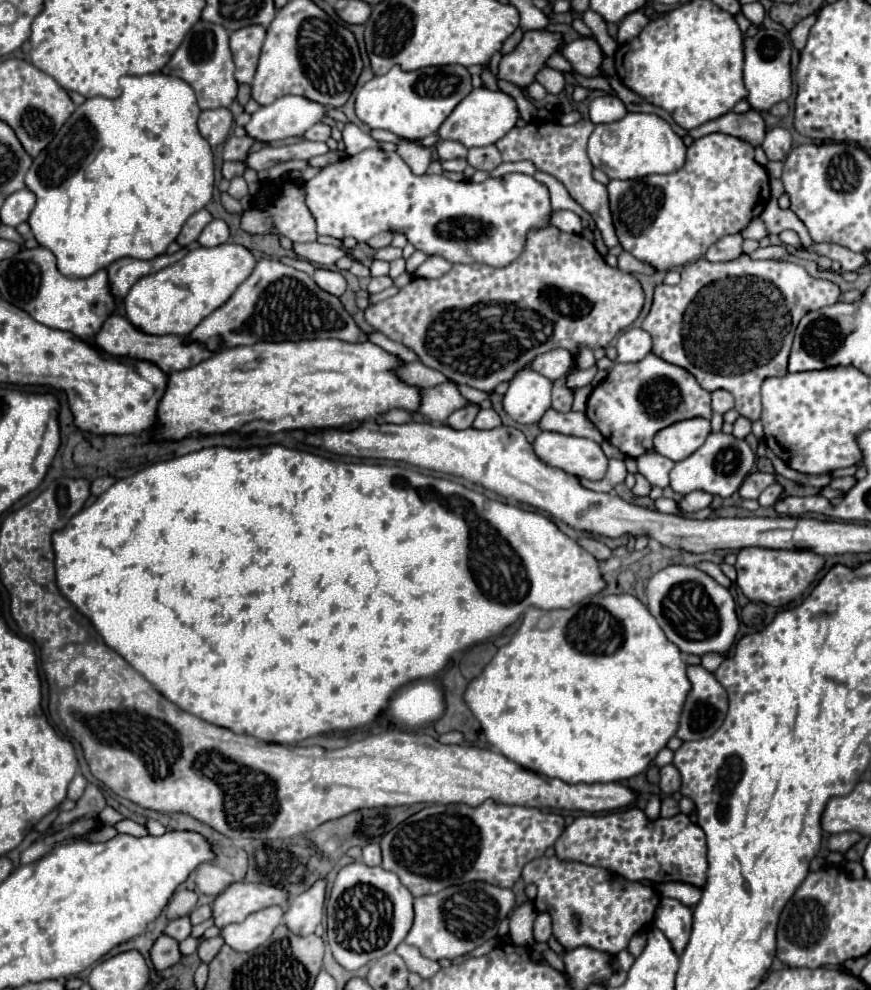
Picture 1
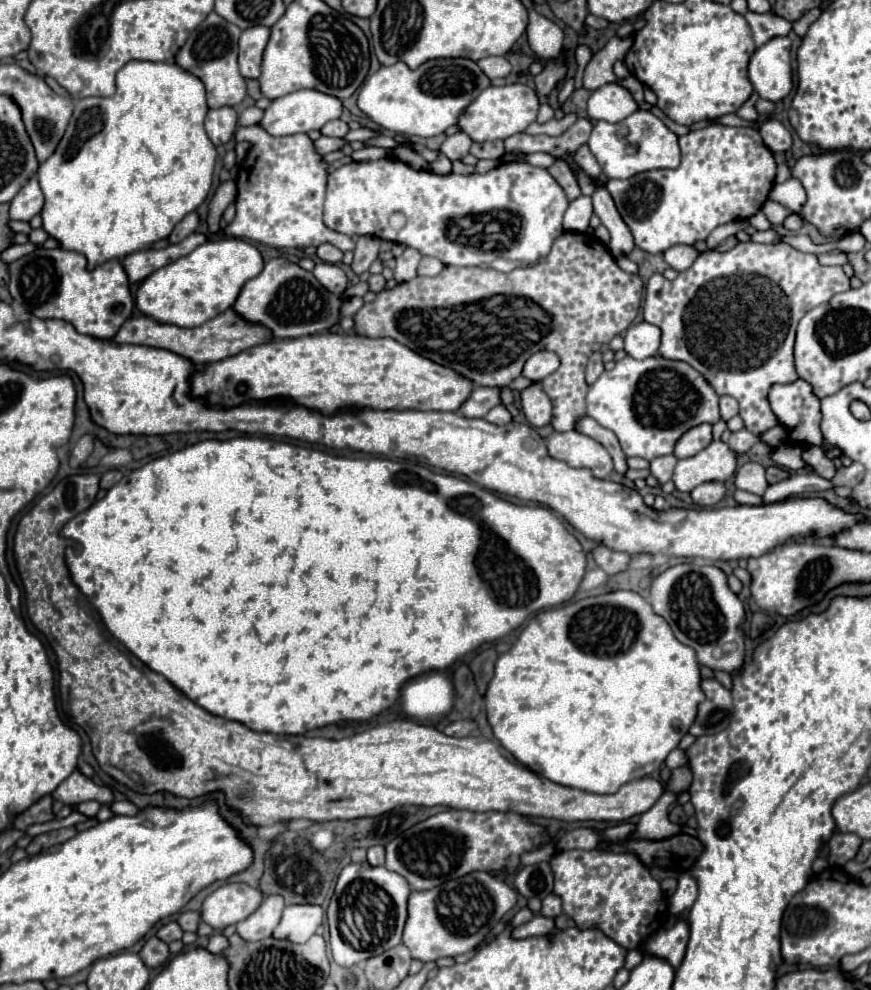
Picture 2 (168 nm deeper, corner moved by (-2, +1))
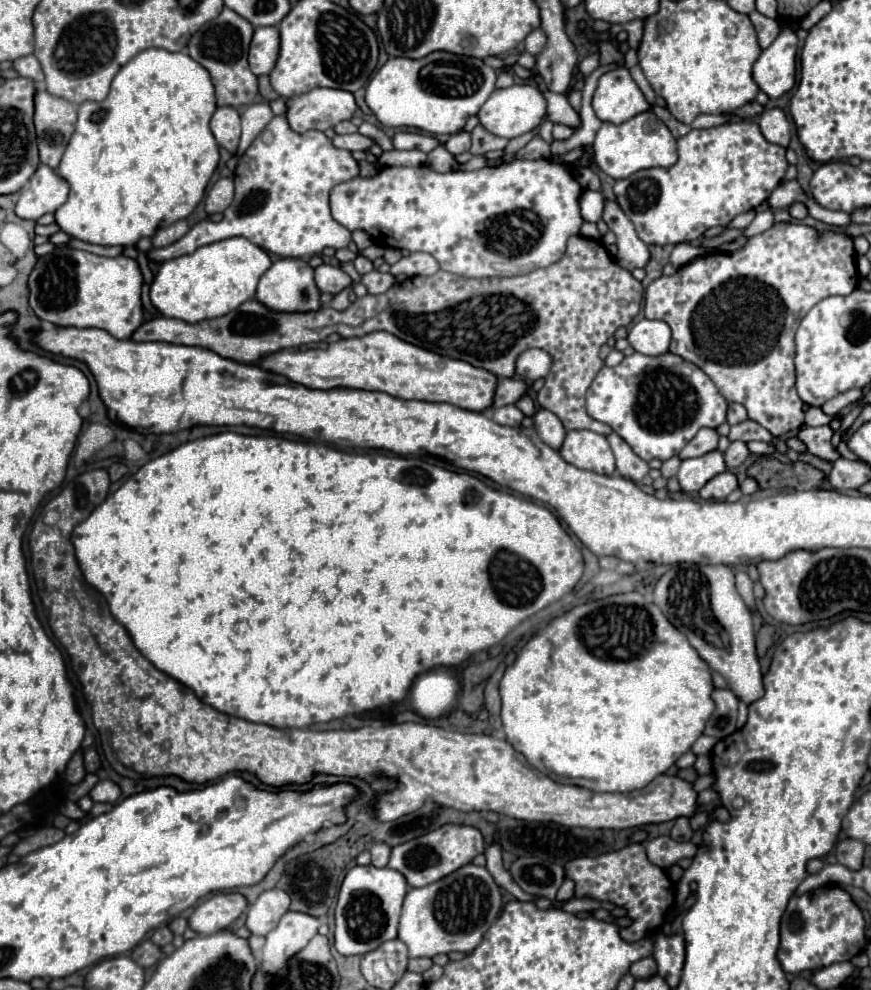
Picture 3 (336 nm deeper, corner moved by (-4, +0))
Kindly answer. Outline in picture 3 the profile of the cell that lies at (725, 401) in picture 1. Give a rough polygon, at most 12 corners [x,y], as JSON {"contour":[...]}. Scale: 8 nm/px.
{"contour":[[729,404],[727,422],[733,426],[747,418],[741,404]]}

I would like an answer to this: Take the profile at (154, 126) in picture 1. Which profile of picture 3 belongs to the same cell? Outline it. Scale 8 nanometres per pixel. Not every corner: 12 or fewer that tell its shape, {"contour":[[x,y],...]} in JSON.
{"contour":[[159,48],[79,106],[59,228],[127,248],[219,164],[211,78]]}

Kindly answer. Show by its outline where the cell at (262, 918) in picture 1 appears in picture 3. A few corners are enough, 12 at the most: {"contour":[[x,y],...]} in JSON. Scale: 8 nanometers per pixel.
{"contour":[[283,890],[263,892],[247,910],[247,930],[265,936],[289,910]]}

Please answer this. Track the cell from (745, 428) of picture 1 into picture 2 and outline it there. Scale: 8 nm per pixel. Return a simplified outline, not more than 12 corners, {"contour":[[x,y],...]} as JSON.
{"contour":[[747,429],[731,433],[727,445],[733,453],[747,453],[759,437]]}

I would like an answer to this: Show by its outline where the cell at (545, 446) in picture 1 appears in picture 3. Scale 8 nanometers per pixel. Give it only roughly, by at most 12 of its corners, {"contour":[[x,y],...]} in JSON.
{"contour":[[567,432],[559,454],[597,474],[615,474],[605,436]]}

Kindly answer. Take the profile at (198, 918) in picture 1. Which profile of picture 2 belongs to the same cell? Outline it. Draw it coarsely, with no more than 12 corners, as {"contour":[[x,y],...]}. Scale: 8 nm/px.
{"contour":[[197,911],[177,917],[183,931],[197,931],[201,917]]}

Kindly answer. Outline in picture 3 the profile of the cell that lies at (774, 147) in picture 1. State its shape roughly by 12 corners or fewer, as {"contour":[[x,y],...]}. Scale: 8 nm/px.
{"contour":[[765,110],[761,134],[779,146],[789,146],[791,126],[783,110]]}

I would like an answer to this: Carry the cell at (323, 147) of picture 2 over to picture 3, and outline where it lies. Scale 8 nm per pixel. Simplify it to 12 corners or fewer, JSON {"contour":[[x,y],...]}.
{"contour":[[361,134],[331,138],[335,148],[367,150],[373,140]]}

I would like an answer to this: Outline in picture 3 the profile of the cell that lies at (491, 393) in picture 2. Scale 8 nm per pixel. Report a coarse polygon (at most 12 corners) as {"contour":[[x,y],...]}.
{"contour":[[501,378],[491,410],[515,404],[527,390],[517,378]]}

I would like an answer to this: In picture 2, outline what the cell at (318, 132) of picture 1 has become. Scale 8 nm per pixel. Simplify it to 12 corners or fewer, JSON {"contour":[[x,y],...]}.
{"contour":[[341,119],[329,121],[321,129],[329,137],[345,137],[349,125]]}

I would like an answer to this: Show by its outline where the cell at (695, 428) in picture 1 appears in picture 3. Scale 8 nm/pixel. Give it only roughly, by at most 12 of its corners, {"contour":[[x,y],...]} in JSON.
{"contour":[[701,428],[679,458],[703,456],[717,448],[717,430]]}

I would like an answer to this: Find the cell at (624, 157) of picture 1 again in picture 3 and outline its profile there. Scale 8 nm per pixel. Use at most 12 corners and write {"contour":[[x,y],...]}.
{"contour":[[653,112],[595,136],[615,180],[677,162],[675,138]]}

